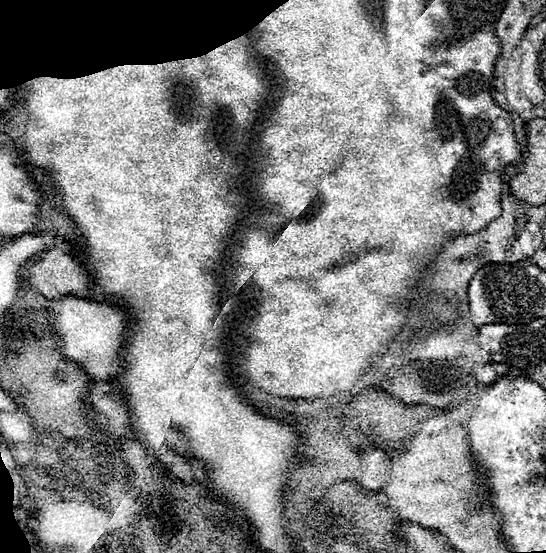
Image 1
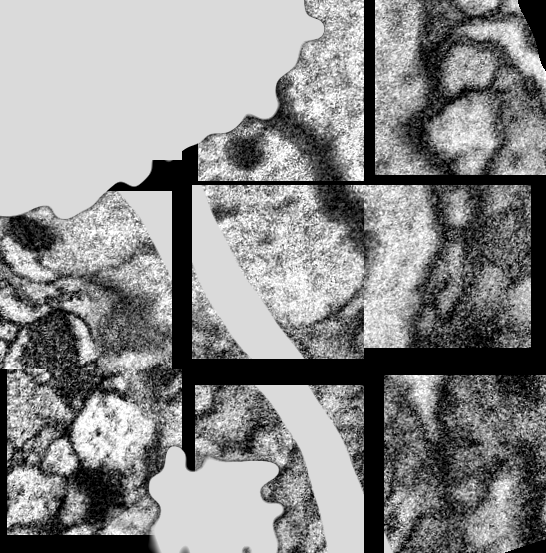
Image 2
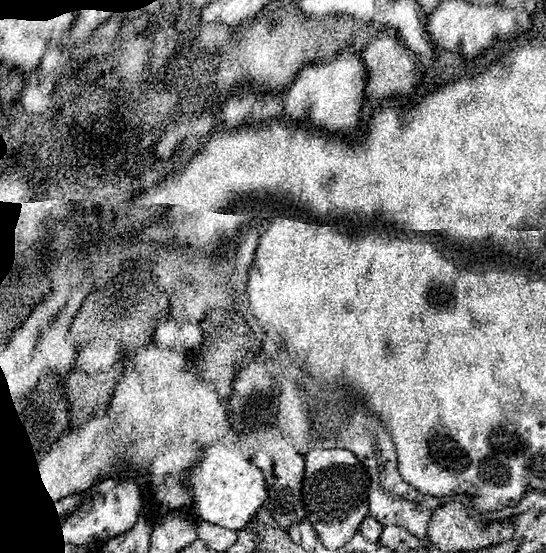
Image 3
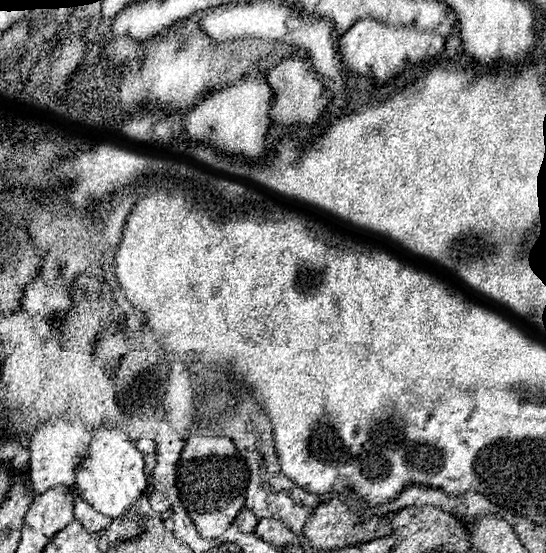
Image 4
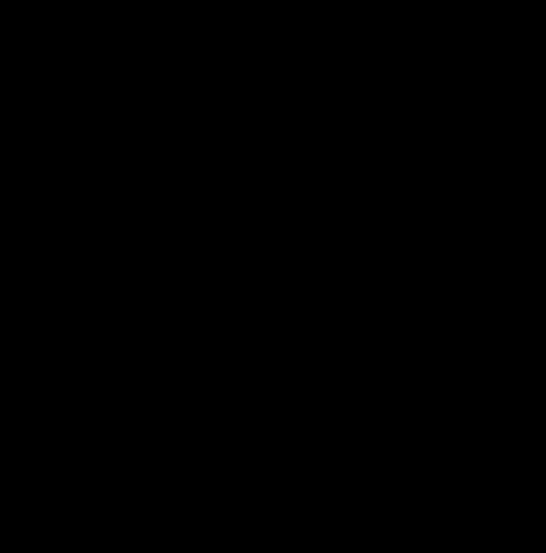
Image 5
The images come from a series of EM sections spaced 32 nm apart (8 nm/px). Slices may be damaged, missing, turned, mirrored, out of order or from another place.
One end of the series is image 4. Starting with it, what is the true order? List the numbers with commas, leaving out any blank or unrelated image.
4, 3, 2, 1

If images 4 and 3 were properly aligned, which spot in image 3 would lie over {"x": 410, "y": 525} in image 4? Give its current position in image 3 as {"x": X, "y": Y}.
{"x": 531, "y": 527}

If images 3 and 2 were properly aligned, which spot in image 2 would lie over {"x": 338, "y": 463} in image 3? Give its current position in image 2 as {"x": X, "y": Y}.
{"x": 78, "y": 335}

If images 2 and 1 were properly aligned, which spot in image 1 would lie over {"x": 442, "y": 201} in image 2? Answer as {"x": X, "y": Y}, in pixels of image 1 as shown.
{"x": 123, "y": 401}

